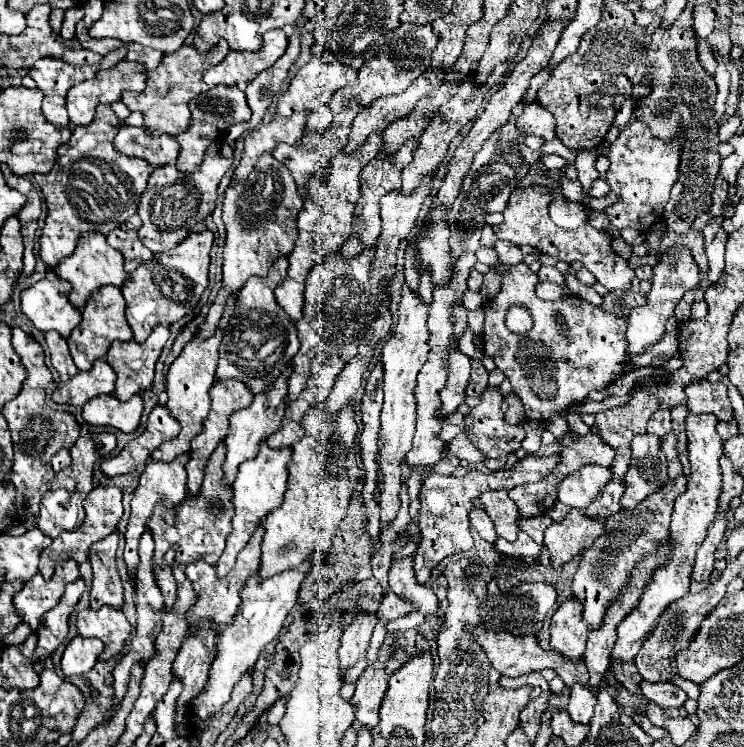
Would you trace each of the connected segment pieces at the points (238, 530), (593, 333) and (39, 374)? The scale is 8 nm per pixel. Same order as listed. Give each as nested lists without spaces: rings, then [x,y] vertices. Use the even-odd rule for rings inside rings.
[[[263,441],[259,445],[257,457],[239,465],[239,473],[237,473],[237,479],[233,483],[233,489],[235,489],[235,497],[233,497],[233,505],[235,505],[233,533],[227,537],[227,549],[223,551],[223,555],[217,561],[217,569],[219,569],[217,573],[219,575],[225,575],[225,573],[231,571],[231,567],[235,565],[237,553],[247,545],[247,541],[255,533],[257,525],[267,517],[267,513],[271,509],[281,505],[283,493],[287,489],[287,477],[289,477],[287,465],[291,463],[291,457],[293,457],[293,449],[291,447],[271,449],[267,445],[267,441]]]
[[[497,263],[493,267],[501,273],[501,289],[483,305],[483,353],[493,355],[495,365],[511,381],[515,395],[523,401],[525,419],[529,421],[549,421],[581,403],[591,391],[603,391],[623,373],[651,365],[657,357],[679,357],[679,343],[675,335],[665,335],[661,341],[645,349],[645,353],[631,355],[625,339],[625,317],[605,313],[575,295],[567,295],[557,301],[541,301],[535,295],[539,279],[525,263]],[[513,305],[525,307],[533,317],[533,327],[527,333],[513,333],[505,327],[505,315]],[[557,317],[565,319],[567,329],[557,321]]]
[[[15,327],[11,333],[13,333],[13,339],[11,339],[13,349],[21,357],[21,363],[27,369],[27,379],[23,381],[23,389],[19,391],[19,395],[13,401],[9,401],[1,413],[5,415],[9,423],[9,431],[13,437],[13,449],[15,449],[15,461],[9,473],[9,483],[13,483],[17,489],[19,517],[31,519],[33,515],[39,513],[41,497],[49,491],[49,485],[55,477],[51,469],[51,457],[63,447],[71,449],[75,445],[79,437],[79,423],[75,421],[71,413],[57,411],[47,405],[45,387],[51,381],[51,371],[43,363],[41,345],[31,335],[27,335],[21,327]]]

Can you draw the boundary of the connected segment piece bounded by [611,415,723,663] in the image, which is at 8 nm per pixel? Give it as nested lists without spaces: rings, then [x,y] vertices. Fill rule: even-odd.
[[[687,415],[687,419],[685,419],[691,475],[687,491],[678,496],[675,501],[671,535],[669,535],[669,545],[673,545],[673,553],[669,555],[669,561],[665,565],[659,565],[653,571],[637,607],[617,627],[617,641],[615,641],[615,647],[611,653],[611,663],[615,663],[615,661],[633,663],[637,651],[641,649],[647,635],[659,623],[659,617],[667,609],[667,605],[687,595],[689,575],[691,575],[691,569],[695,563],[695,551],[707,537],[707,529],[717,515],[717,499],[722,491],[723,479],[722,472],[719,471],[719,459],[723,455],[723,441],[721,441],[721,437],[717,437],[715,425],[717,425],[717,417],[713,417],[713,415]]]

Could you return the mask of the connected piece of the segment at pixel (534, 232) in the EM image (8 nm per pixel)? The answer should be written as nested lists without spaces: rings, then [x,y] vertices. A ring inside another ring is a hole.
[[[523,187],[523,189],[515,189],[509,197],[509,205],[505,207],[503,215],[505,221],[497,227],[493,227],[495,235],[503,241],[511,241],[513,245],[531,245],[533,249],[547,253],[559,261],[565,261],[569,265],[573,265],[575,261],[581,261],[595,277],[597,281],[607,287],[609,291],[615,289],[623,289],[629,291],[631,289],[631,281],[635,277],[633,269],[629,267],[629,263],[619,257],[613,249],[611,249],[611,237],[603,231],[593,229],[589,223],[581,225],[575,231],[565,231],[561,227],[557,227],[547,213],[551,201],[551,193],[545,187]]]

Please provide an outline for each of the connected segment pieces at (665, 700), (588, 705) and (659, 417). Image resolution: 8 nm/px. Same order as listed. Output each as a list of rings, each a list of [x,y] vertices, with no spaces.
[[[643,681],[641,689],[643,689],[643,695],[649,701],[655,701],[663,709],[665,707],[681,707],[687,701],[685,691],[679,689],[673,683],[649,683],[649,681]]]
[[[573,685],[573,687],[571,687],[571,699],[569,699],[567,713],[571,715],[573,721],[587,725],[589,719],[593,717],[595,701],[597,701],[595,695],[589,693],[587,687],[583,687],[583,685]]]
[[[659,409],[653,417],[651,417],[651,423],[647,425],[647,433],[655,433],[661,443],[665,441],[665,435],[671,433],[671,413],[667,409]]]

